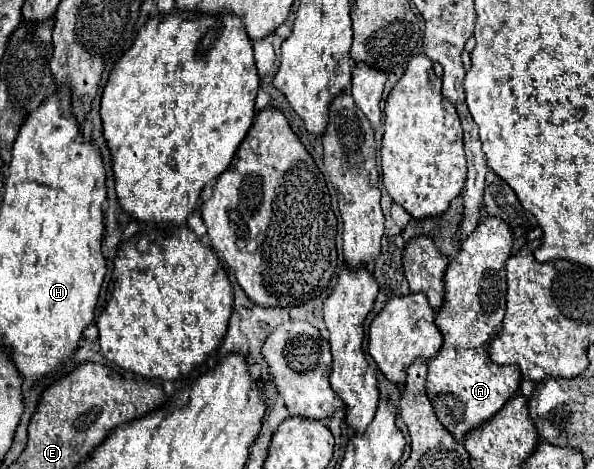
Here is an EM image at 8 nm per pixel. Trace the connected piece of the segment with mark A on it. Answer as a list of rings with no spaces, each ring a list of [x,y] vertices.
[[[482,218],[480,226],[462,240],[456,258],[444,274],[446,300],[436,316],[444,336],[440,354],[428,362],[426,394],[436,418],[446,430],[464,442],[466,434],[490,420],[520,388],[520,368],[498,366],[490,360],[488,346],[502,330],[506,312],[506,260],[512,256],[512,232],[500,218]]]

